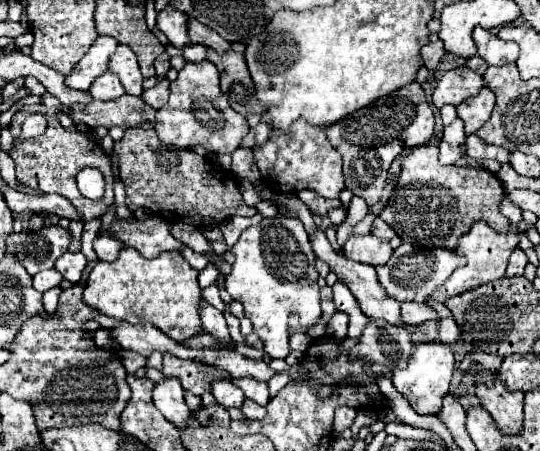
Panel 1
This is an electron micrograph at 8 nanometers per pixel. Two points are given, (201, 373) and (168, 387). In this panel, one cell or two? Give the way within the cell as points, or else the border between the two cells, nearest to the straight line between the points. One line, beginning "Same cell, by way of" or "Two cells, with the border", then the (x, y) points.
Two cells, with the border (165, 375), (169, 375), (170, 377), (177, 377), (179, 379), (179, 382), (181, 382), (181, 386), (184, 388), (184, 391)

